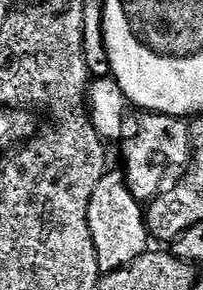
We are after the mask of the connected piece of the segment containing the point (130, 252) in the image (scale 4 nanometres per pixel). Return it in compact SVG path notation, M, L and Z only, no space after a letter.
M106 171L103 178L99 178L99 186L95 186L95 194L91 194L91 206L89 207L89 225L91 226L91 238L95 242L95 258L99 258L99 266L102 273L114 272L139 258L144 252L150 251L151 237L149 227L145 224L146 209L142 201L131 194L131 190L125 181L124 171Z

